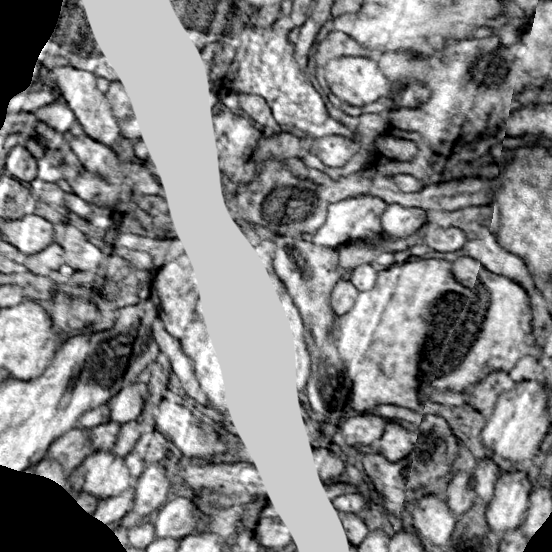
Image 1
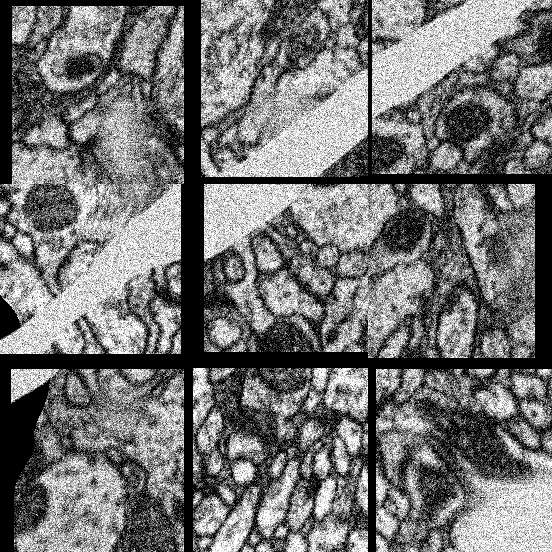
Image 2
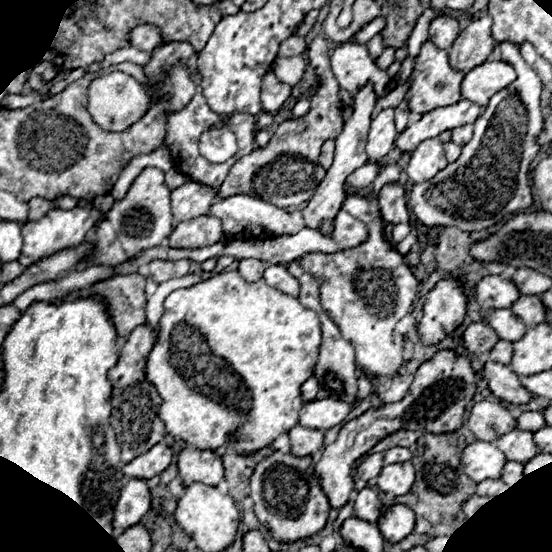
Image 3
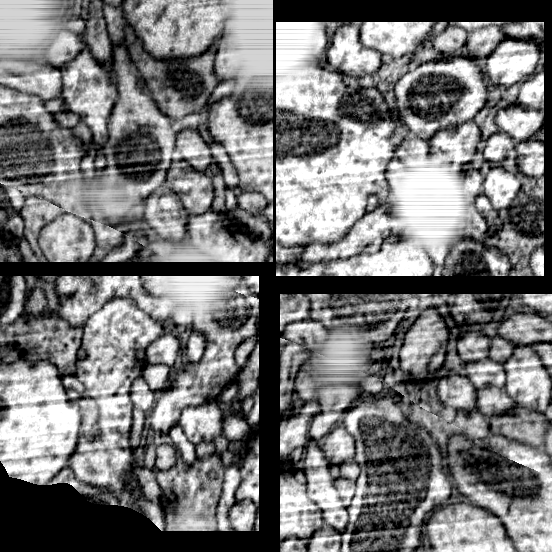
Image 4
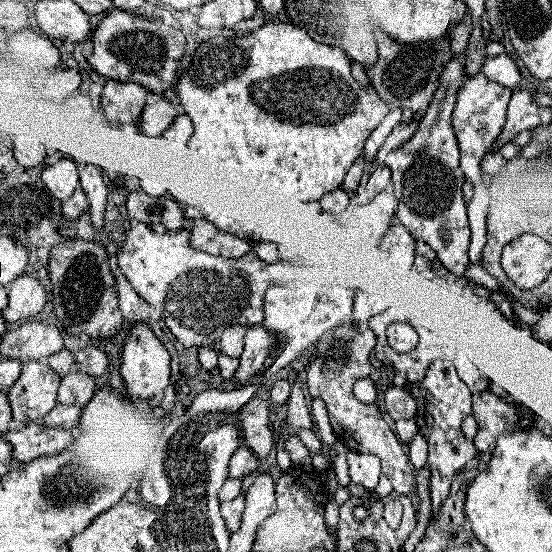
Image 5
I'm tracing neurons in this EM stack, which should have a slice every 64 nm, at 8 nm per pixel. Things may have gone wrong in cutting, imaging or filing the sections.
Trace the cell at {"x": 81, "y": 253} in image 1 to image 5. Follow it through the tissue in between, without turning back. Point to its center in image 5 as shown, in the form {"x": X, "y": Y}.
{"x": 242, "y": 464}

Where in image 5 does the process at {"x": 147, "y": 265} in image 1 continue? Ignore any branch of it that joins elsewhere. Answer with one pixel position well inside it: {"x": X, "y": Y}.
{"x": 279, "y": 392}

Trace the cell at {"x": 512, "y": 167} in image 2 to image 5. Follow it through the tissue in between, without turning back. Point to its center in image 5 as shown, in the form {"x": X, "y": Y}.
{"x": 94, "y": 187}

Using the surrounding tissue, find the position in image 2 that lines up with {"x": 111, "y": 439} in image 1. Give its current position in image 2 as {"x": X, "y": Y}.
{"x": 532, "y": 401}

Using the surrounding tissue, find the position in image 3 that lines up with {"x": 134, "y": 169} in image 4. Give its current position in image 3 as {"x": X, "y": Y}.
{"x": 143, "y": 210}

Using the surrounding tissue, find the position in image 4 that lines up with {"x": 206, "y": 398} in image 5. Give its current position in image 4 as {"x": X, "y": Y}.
{"x": 394, "y": 409}

